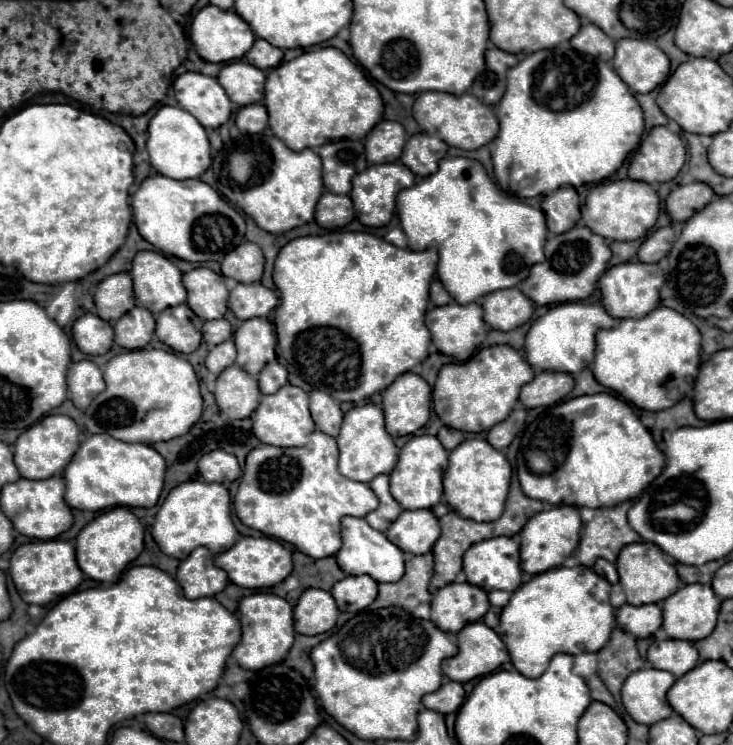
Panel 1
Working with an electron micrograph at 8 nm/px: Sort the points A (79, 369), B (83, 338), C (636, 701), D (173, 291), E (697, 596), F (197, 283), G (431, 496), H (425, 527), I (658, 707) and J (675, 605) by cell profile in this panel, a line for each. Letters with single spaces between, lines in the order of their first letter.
A
B
C I
D
E J
F
G
H

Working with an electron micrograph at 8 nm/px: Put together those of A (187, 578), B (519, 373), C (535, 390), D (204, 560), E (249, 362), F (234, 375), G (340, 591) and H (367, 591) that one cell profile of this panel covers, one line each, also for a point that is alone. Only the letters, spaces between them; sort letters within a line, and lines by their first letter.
A D
B
C
E
F
G H

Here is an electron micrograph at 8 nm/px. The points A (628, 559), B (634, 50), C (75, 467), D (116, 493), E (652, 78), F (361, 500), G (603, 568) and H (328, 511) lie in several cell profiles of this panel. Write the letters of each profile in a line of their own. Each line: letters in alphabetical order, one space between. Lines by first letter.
A
B E
C D
F H
G

